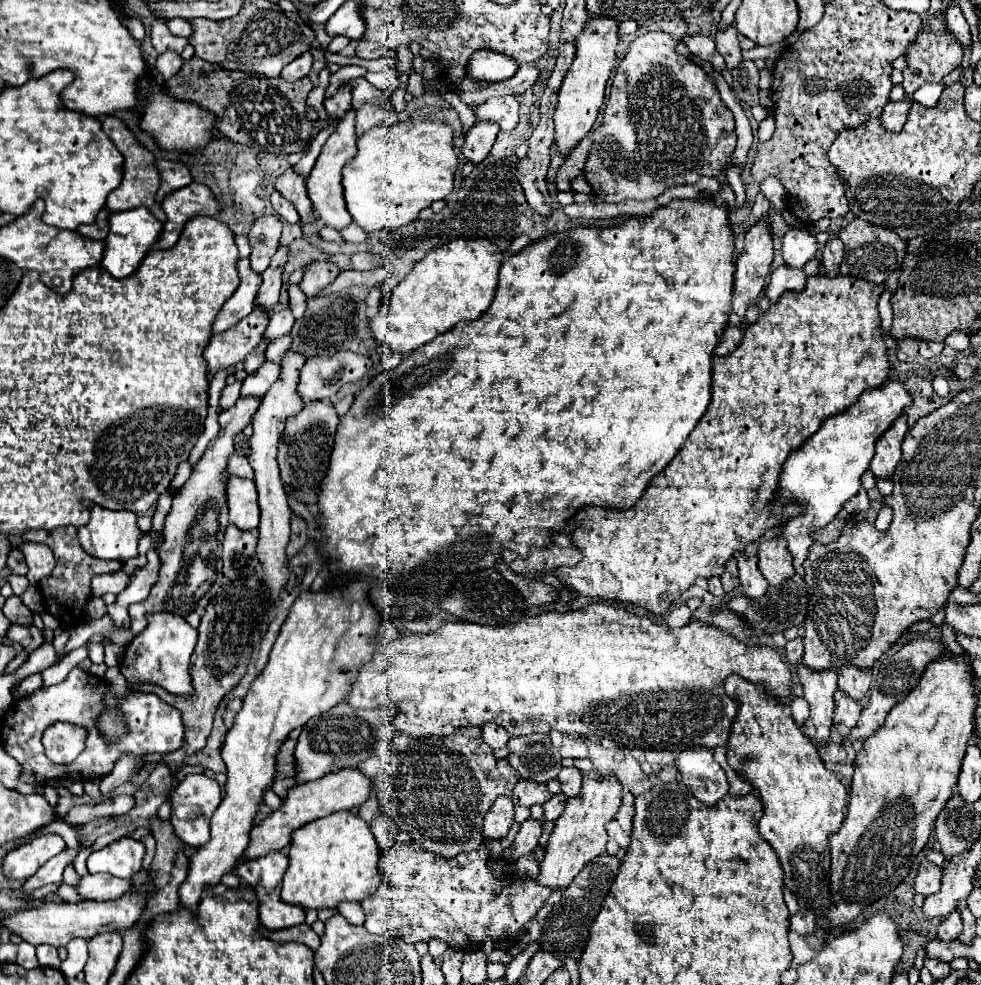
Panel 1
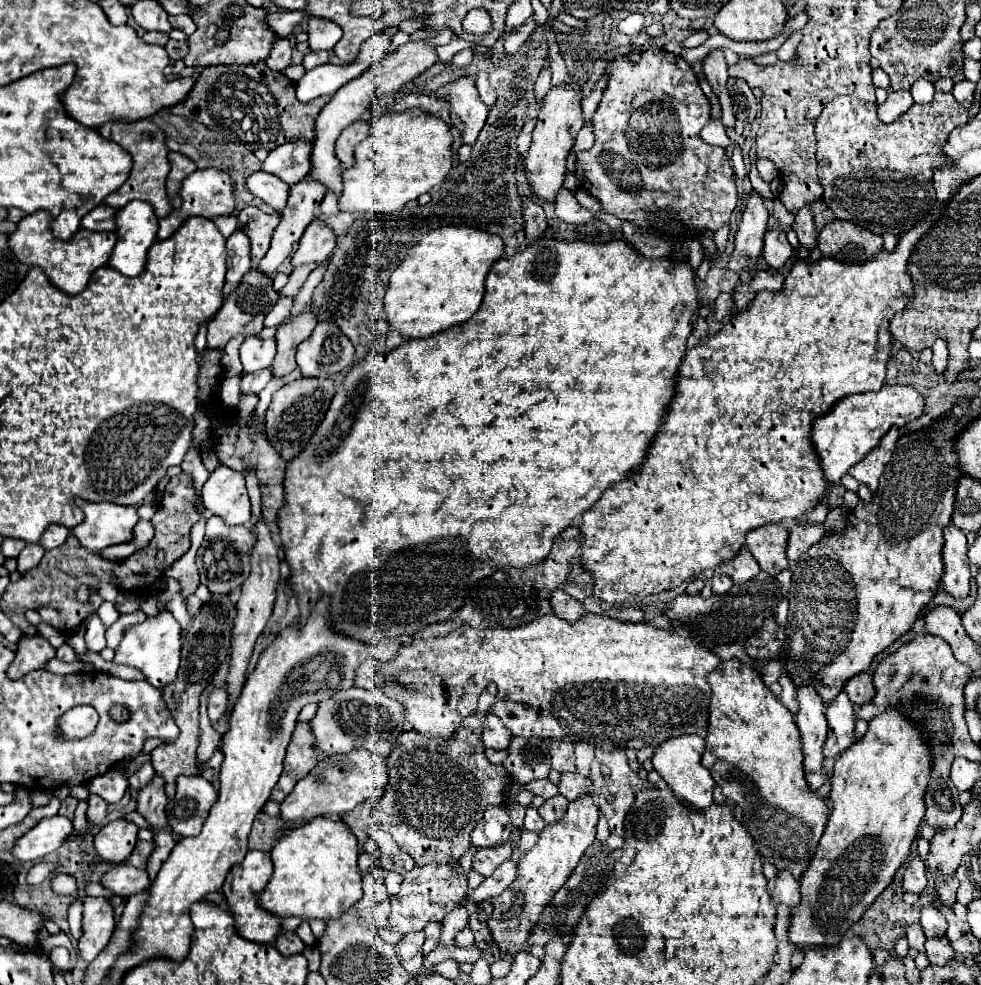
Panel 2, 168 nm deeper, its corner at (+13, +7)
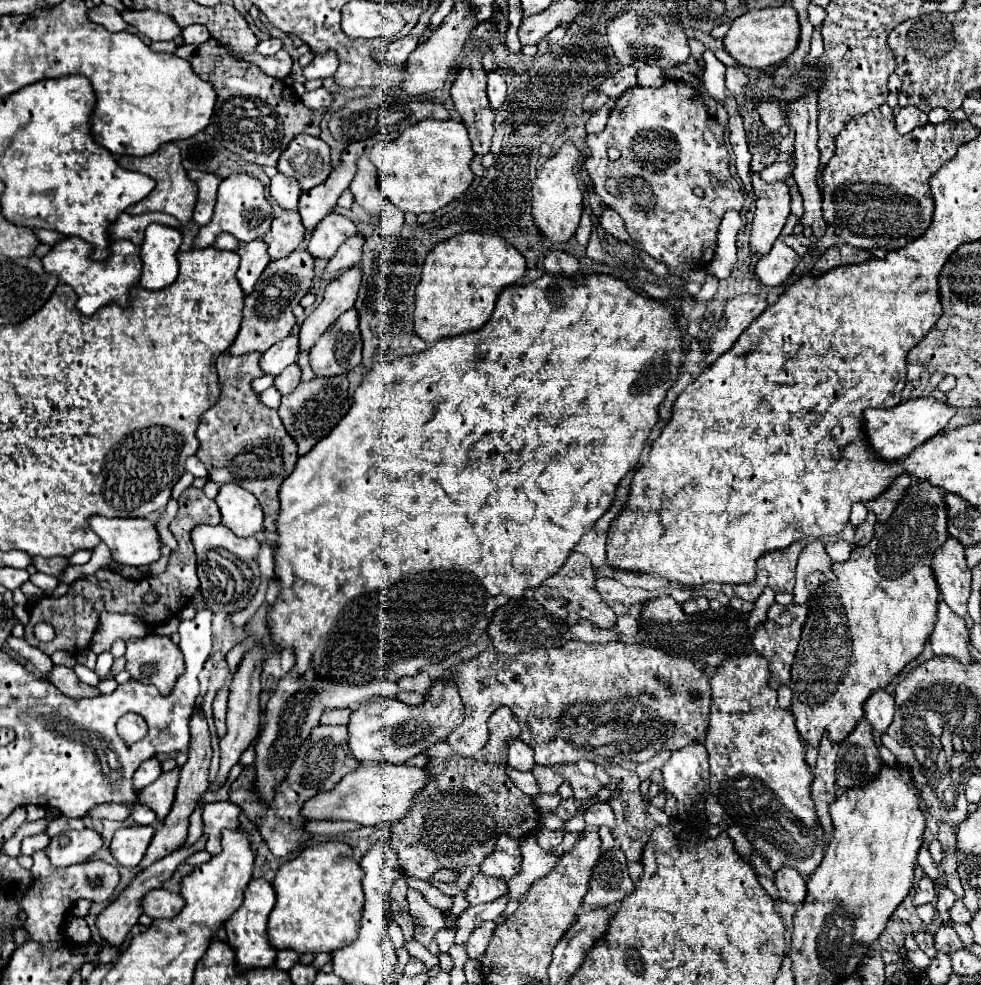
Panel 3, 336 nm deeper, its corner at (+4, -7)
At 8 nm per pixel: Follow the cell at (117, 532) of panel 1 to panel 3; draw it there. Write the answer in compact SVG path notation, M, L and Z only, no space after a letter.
M90 516L92 530L110 548L112 558L120 564L144 566L160 558L160 540L154 522L148 518L106 518Z

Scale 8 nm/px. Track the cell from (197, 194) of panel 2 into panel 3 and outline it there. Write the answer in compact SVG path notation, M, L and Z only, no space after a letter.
M232 174L220 182L218 188L218 200L214 206L212 220L202 226L194 238L194 248L208 248L214 244L216 236L222 232L234 234L238 240L250 242L262 238L262 232L270 228L270 222L274 218L272 204L264 196L264 188L258 178L252 178L248 174Z

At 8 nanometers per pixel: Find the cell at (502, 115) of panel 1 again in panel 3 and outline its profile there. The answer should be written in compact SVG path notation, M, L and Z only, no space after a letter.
M496 70L488 72L488 98L490 98L490 106L494 110L498 110L506 100L506 82L504 82L502 74Z

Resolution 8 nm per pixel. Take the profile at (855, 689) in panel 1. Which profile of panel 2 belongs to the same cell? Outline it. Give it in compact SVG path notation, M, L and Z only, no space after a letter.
M867 672L867 674L851 678L845 684L845 692L851 698L851 702L857 706L863 706L863 702L869 702L875 696L875 686L871 682L871 674Z

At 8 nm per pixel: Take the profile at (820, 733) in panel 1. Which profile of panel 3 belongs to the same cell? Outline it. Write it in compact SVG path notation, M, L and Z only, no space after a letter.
M824 732L824 736L820 740L820 754L818 754L816 766L814 766L814 780L810 784L810 796L814 800L818 822L824 828L826 842L830 840L830 836L834 832L830 812L828 812L828 806L832 804L832 800L836 800L834 770L836 770L836 746L832 744L832 740L828 740L828 734Z

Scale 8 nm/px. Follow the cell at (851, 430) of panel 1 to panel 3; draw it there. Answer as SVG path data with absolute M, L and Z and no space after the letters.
M916 398L900 402L896 408L888 410L868 408L864 412L864 434L868 436L868 446L876 456L882 456L882 460L886 462L894 462L902 460L904 456L910 456L914 448L918 448L920 444L942 432L952 416L954 408L948 406L946 402L938 402L934 398Z

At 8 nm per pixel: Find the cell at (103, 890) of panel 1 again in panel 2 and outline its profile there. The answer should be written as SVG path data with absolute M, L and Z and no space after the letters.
M121 864L103 876L103 886L115 894L127 898L137 892L147 892L151 888L151 880L145 870Z

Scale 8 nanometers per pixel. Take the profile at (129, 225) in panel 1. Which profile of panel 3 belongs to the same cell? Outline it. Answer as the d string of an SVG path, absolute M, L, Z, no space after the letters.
M152 222L144 232L140 246L142 274L138 284L146 290L162 290L178 276L176 252L182 244L182 234L176 228Z

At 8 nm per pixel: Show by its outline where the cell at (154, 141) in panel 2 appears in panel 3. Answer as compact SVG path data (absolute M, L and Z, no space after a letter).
M168 142L162 144L154 154L136 158L136 156L118 156L118 164L126 170L136 170L142 172L146 176L150 176L156 182L156 188L138 204L132 204L126 212L132 216L144 214L144 212L164 212L168 216L174 216L180 222L180 228L186 228L186 224L192 220L192 210L196 206L196 184L192 184L192 180L188 180L186 170L182 168L182 158L180 158L180 150L176 144Z

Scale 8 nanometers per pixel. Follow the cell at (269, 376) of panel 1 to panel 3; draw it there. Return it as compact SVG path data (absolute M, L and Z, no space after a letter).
M288 336L282 342L276 342L270 350L262 352L260 370L264 374L278 376L284 368L288 368L290 364L296 362L296 358L298 358L296 348L298 348L298 338L296 336Z

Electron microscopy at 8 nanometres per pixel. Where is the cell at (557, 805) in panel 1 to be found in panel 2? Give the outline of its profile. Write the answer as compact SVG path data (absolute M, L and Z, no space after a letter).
M557 794L539 808L539 816L545 820L545 824L551 824L551 822L557 822L559 818L563 818L565 810L567 810L567 798Z

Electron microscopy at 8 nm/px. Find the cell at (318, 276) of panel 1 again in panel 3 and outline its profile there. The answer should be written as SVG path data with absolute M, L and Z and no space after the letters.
M332 212L316 226L306 250L314 258L330 260L336 254L336 250L354 234L356 234L356 226L348 218Z

